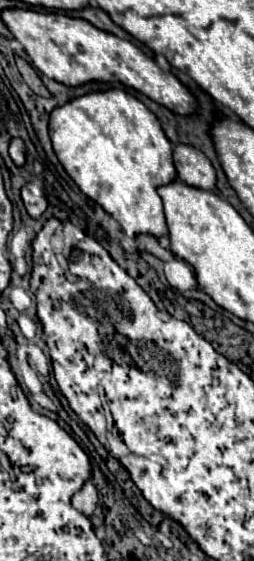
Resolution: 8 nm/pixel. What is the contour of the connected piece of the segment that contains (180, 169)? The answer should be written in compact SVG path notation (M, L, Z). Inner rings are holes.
M178 143L172 151L172 159L180 181L198 189L208 189L208 191L216 189L216 171L202 151Z

